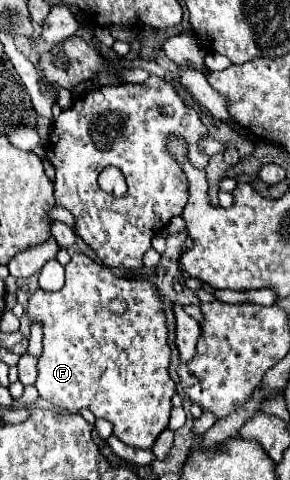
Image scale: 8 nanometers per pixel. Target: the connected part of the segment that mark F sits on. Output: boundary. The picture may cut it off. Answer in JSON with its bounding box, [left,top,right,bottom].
[28,254,176,450]

